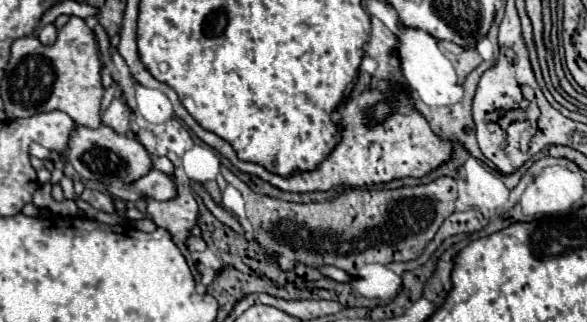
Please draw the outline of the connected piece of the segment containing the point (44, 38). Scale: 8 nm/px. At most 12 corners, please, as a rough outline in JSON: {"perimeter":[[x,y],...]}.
{"perimeter":[[54,24],[40,28],[36,36],[42,44],[56,42]]}

